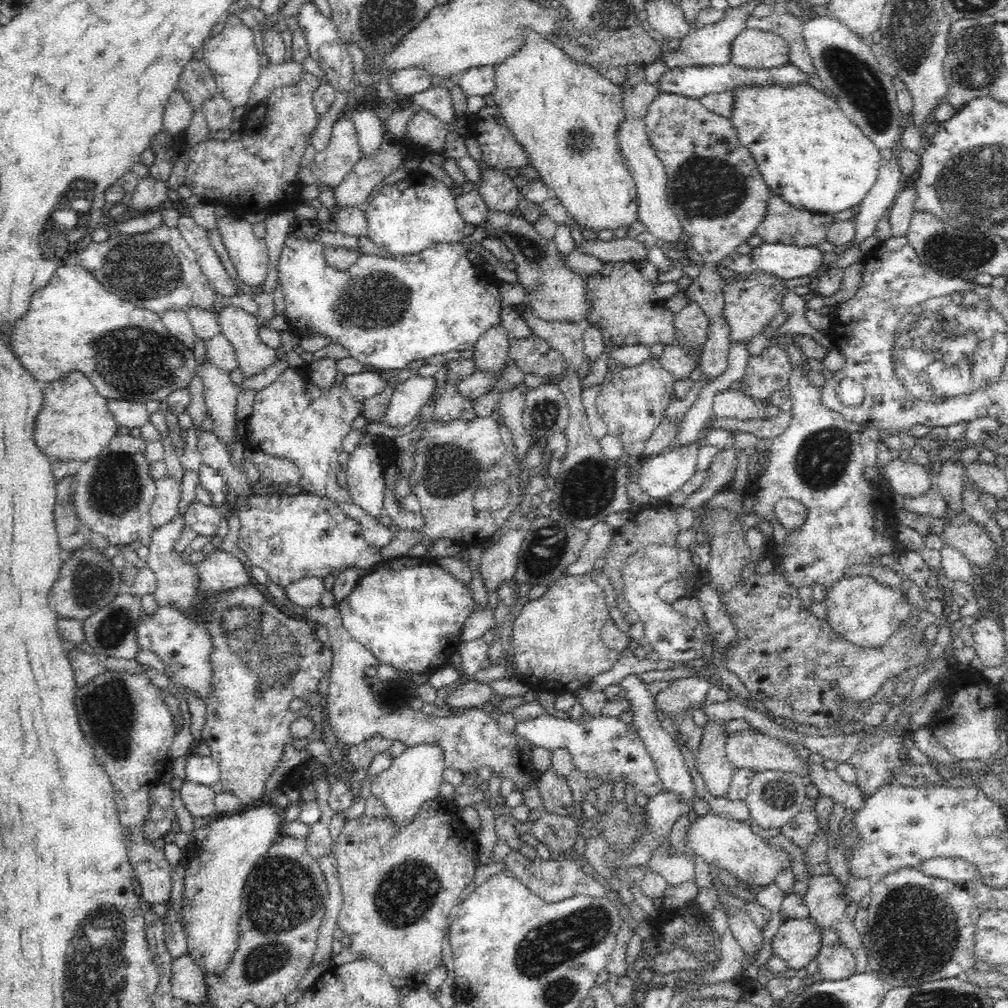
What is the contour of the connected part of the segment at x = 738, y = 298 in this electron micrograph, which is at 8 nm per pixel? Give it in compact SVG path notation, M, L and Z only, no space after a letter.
M754 269L750 273L740 275L744 276L743 280L726 281L723 286L722 319L726 323L727 332L732 343L741 340L749 342L757 334L764 333L765 327L773 320L776 312L782 308L784 294L791 291L784 286L782 278L772 273Z

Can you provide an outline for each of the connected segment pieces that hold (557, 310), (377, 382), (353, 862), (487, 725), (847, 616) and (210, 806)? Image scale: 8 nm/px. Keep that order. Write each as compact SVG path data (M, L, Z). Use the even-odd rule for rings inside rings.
M490 211L484 221L486 237L502 238L513 252L513 262L517 265L517 282L526 289L523 303L530 304L533 312L546 322L574 322L584 324L592 312L586 295L586 278L566 265L554 240L540 237L534 225L517 212Z
M288 367L270 386L256 392L252 413L244 418L248 422L248 430L241 439L246 450L293 460L301 472L297 486L336 503L344 516L360 524L366 543L379 548L392 542L392 530L350 500L350 491L338 484L336 472L341 465L338 456L343 451L342 442L353 429L353 420L362 415L364 400L380 394L386 386L382 373L371 370L348 374L344 382L334 382L330 390L323 390L307 376L305 369L297 371Z
M438 796L424 802L418 809L411 823L399 831L395 831L389 817L370 818L364 814L353 820L346 821L335 841L333 841L332 852L337 855L338 874L340 875L341 891L343 892L343 907L339 913L337 926L348 934L351 944L344 948L340 954L333 955L330 959L333 965L338 966L352 962L356 959L368 958L384 969L389 978L424 978L430 971L433 971L442 960L442 944L446 938L446 924L448 914L459 905L460 894L469 885L476 868L481 864L478 858L477 842L474 835L470 833L466 825L456 816L456 808L448 799Z
M319 604L312 605L305 615L318 626L325 626L329 634L328 648L332 649L333 662L329 670L326 714L333 741L337 745L350 748L376 736L398 740L406 747L438 743L438 747L444 751L445 768L454 768L468 775L477 772L481 766L487 766L495 778L512 781L515 789L520 792L524 791L527 785L537 784L539 773L531 762L535 746L522 739L516 731L506 734L496 718L490 716L487 708L462 710L458 716L451 714L446 718L428 717L421 710L412 708L402 708L398 712L388 714L382 712L364 681L366 668L378 665L378 659L345 629L338 605L328 608L322 608Z
M854 576L853 579L842 579L826 593L827 623L839 637L845 638L862 648L874 648L886 644L906 616L913 613L914 605L906 600L900 586L886 587L885 584L873 582L866 576Z
M184 781L180 788L180 798L192 817L212 816L215 813L214 790L191 781Z

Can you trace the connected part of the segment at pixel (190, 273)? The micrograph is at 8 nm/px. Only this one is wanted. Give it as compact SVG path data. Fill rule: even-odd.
M164 224L146 234L116 233L116 235L118 235L116 238L110 237L110 240L106 240L106 242L92 242L85 249L80 249L73 256L75 264L90 272L109 292L116 292L117 297L129 301L132 305L149 309L158 316L162 316L168 309L170 311L180 309L186 312L192 306L208 310L215 314L216 318L221 316L221 311L216 311L214 308L218 298L217 293L202 273L194 252L189 248L177 228L170 228Z

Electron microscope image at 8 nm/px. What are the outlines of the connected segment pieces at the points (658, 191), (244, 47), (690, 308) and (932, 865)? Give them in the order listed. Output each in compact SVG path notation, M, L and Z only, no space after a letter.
M644 80L623 93L619 100L621 110L623 110L623 119L619 122L618 129L615 132L615 140L618 142L624 162L637 186L637 220L640 220L646 226L646 231L652 233L656 239L663 240L665 248L669 250L668 246L681 242L685 229L670 208L666 190L666 171L662 162L656 156L654 147L651 146L646 134L647 108L657 94L656 84L650 84Z
M227 13L226 24L220 34L208 38L203 44L203 61L209 66L215 78L218 93L225 96L238 114L246 112L245 107L249 102L250 92L259 77L260 54L256 49L254 32L244 21L234 13Z
M689 300L687 306L675 316L673 341L664 344L659 357L662 367L676 380L684 380L699 366L696 350L703 352L708 342L709 316L697 302Z
M934 858L924 860L919 869L928 876L954 881L982 880L982 875L976 873L976 868L961 859Z

